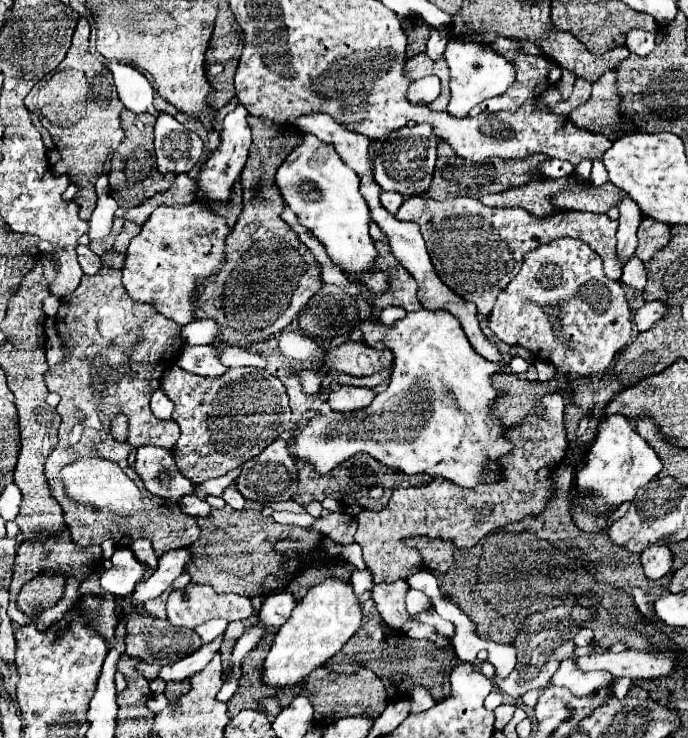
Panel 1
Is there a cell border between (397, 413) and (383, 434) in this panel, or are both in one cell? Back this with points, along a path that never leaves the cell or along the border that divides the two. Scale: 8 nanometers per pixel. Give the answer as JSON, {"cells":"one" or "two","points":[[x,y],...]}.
{"cells":"one","points":[[391,424]]}

